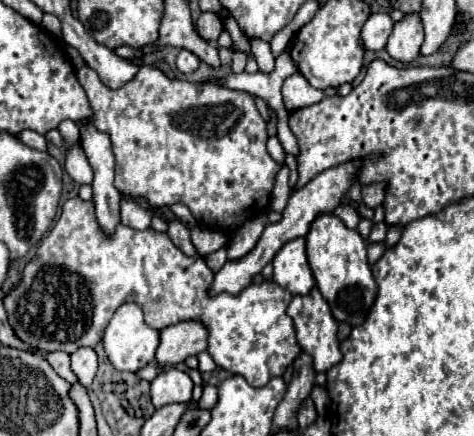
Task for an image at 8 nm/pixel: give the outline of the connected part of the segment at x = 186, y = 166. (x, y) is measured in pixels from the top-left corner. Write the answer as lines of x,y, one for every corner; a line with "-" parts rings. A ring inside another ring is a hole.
89,66
79,68
77,78
95,112
95,126
111,136
115,154
115,188
121,194
143,198
155,208
185,204
199,226
213,230
237,228
245,220
265,212
281,166
271,160
267,152
267,124
251,94
217,84
169,80
153,66
141,66
139,74
119,90
107,88

